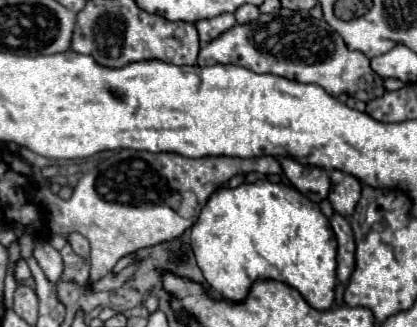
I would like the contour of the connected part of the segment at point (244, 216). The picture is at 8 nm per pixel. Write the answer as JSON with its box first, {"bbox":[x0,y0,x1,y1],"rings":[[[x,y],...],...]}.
{"bbox":[190,181,338,309],"rings":[[[256,181],[236,189],[222,187],[202,207],[190,241],[204,279],[228,303],[242,303],[258,279],[272,279],[298,289],[314,309],[334,305],[338,251],[334,235],[320,207],[292,185]]]}

